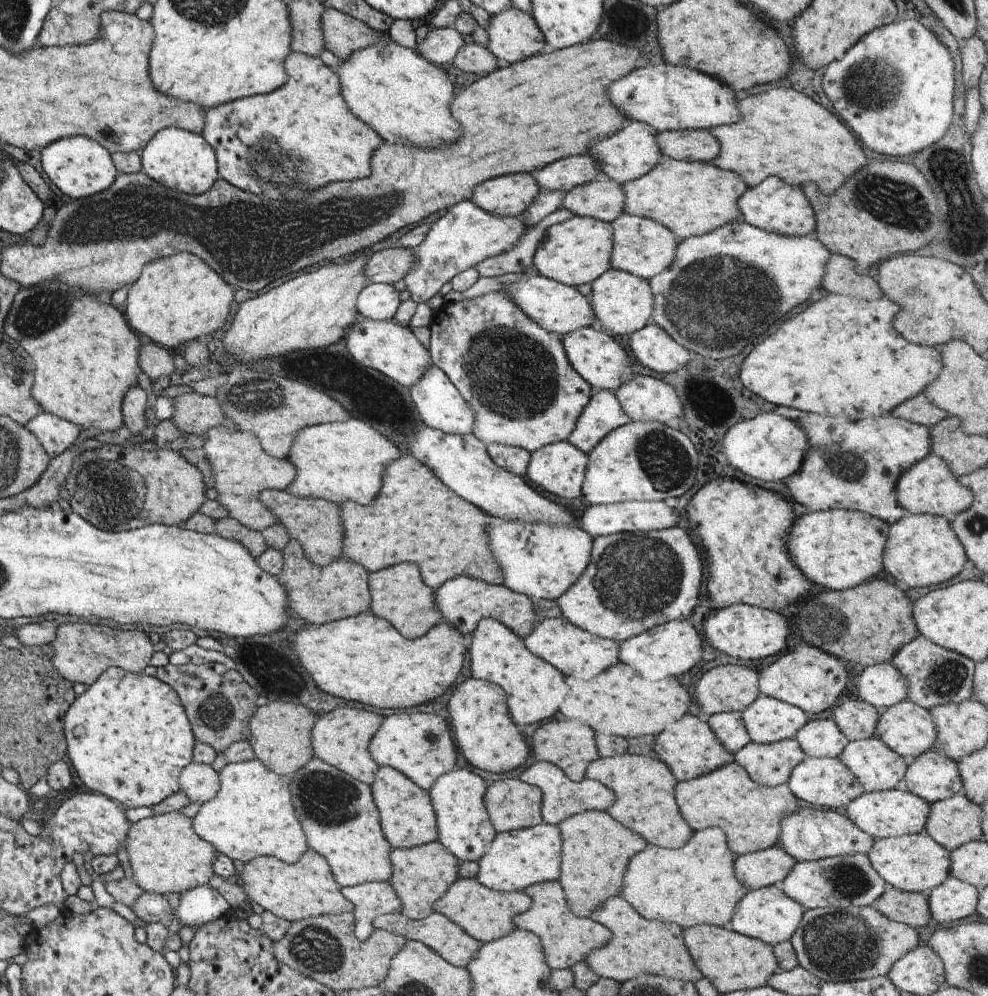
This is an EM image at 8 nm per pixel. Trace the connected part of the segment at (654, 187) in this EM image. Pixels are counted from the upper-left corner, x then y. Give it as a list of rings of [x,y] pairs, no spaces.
[[[664,158],[650,172],[636,180],[623,184],[625,192],[625,212],[639,217],[648,217],[667,226],[683,241],[690,237],[701,237],[714,229],[741,219],[738,199],[748,188],[744,179],[734,171],[726,170],[712,163]]]

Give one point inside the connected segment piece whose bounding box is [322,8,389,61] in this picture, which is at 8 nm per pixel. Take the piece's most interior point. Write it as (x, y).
(343, 34)

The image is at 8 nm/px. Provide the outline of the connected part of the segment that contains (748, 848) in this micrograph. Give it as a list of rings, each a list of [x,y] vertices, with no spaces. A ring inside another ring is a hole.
[[[736,762],[689,781],[677,781],[675,799],[683,819],[694,831],[708,827],[721,828],[725,832],[728,848],[736,856],[776,845],[781,836],[781,822],[800,809],[788,783],[775,787],[759,785]]]

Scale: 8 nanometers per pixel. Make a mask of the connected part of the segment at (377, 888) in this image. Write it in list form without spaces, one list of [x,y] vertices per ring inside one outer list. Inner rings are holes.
[[[372,881],[342,887],[342,894],[354,905],[355,935],[365,941],[376,930],[373,922],[380,915],[401,912],[403,906],[390,881]]]

